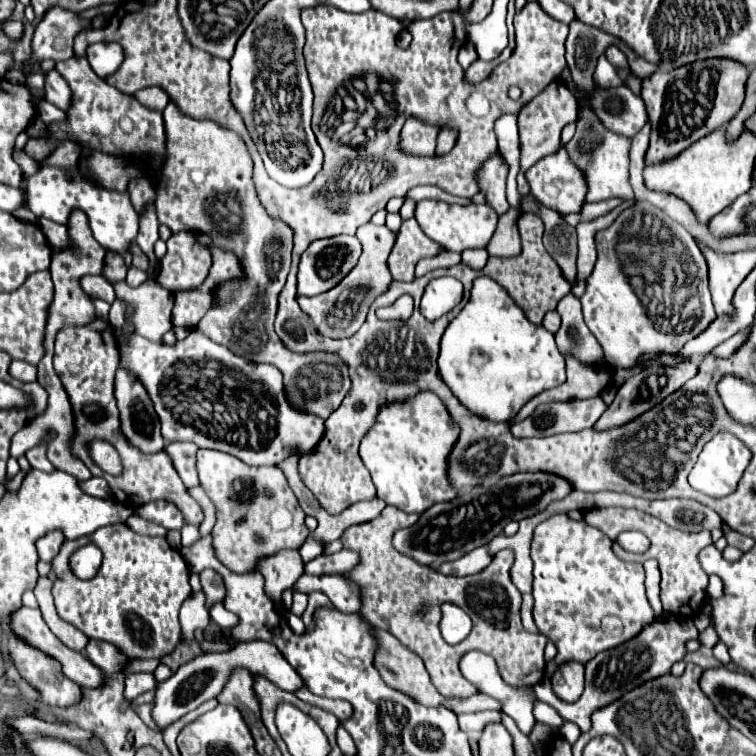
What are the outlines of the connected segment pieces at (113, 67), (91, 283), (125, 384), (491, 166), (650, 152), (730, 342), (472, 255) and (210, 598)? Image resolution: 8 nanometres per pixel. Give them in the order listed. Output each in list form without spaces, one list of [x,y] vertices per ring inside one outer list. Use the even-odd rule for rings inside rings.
[[[116,42],[90,44],[86,50],[86,56],[88,56],[92,70],[100,78],[106,78],[108,74],[116,72],[120,68],[120,64],[124,62],[124,52],[122,52],[120,44],[116,44]]]
[[[84,276],[84,280],[80,282],[80,286],[84,286],[84,290],[94,296],[94,298],[100,298],[100,300],[106,300],[106,302],[114,302],[116,296],[114,296],[114,288],[112,284],[102,278],[102,276]]]
[[[124,370],[116,372],[116,402],[120,410],[122,434],[128,444],[144,454],[156,454],[164,448],[160,436],[160,420],[144,386]]]
[[[494,152],[486,164],[480,166],[476,178],[478,178],[478,188],[486,198],[486,204],[490,204],[496,214],[504,214],[508,210],[508,200],[506,200],[506,176],[508,176],[508,162],[502,158],[500,152]]]
[[[702,60],[688,66],[680,66],[674,72],[656,70],[642,80],[642,100],[648,108],[650,122],[650,146],[646,150],[646,166],[660,164],[676,158],[684,148],[696,140],[708,136],[716,128],[730,122],[740,110],[744,100],[744,82],[748,68],[734,60]],[[666,98],[668,98],[668,122],[666,122]]]
[[[753,324],[746,327],[743,331],[735,334],[724,343],[717,346],[712,354],[721,358],[730,357],[747,339]]]
[[[476,248],[476,250],[464,250],[464,252],[462,252],[462,262],[468,264],[468,266],[472,266],[472,268],[476,268],[476,270],[484,268],[486,260],[488,260],[488,252],[482,250],[482,248]]]
[[[202,570],[200,584],[202,584],[202,590],[206,594],[206,610],[210,610],[212,604],[216,604],[216,600],[222,600],[226,594],[222,578],[214,570]]]

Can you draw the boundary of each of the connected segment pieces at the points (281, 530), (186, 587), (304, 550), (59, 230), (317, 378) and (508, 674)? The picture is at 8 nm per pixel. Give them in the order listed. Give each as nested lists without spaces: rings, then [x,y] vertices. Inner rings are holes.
[[[200,450],[198,466],[200,466],[200,474],[198,474],[200,486],[204,488],[204,492],[208,492],[208,498],[216,504],[216,524],[212,528],[214,552],[216,552],[216,558],[226,568],[234,572],[250,572],[254,570],[258,556],[268,556],[268,554],[260,554],[264,552],[260,548],[276,548],[274,552],[278,552],[282,548],[300,548],[304,544],[308,530],[304,526],[302,508],[296,496],[292,494],[292,490],[288,488],[282,472],[276,470],[276,466],[252,468],[244,464],[242,460],[238,460],[236,456],[218,452],[218,450]]]
[[[108,526],[98,528],[93,534],[76,540],[66,540],[52,562],[52,568],[56,572],[56,582],[52,588],[56,610],[58,614],[78,626],[88,638],[106,640],[110,644],[116,644],[130,660],[134,658],[162,658],[164,654],[172,652],[174,646],[180,642],[180,624],[178,624],[178,610],[182,602],[190,596],[190,570],[182,554],[164,538],[150,538],[140,536],[132,532],[128,526]],[[86,544],[95,544],[104,554],[104,562],[98,570],[98,574],[92,580],[80,580],[74,576],[70,568],[70,556],[77,548]]]
[[[308,540],[308,544],[304,544],[304,546],[300,548],[300,556],[302,556],[304,564],[310,562],[310,560],[314,560],[316,556],[320,556],[320,554],[322,554],[322,548],[324,548],[322,542],[318,542],[318,540]]]
[[[40,218],[38,224],[42,226],[42,232],[44,232],[44,236],[48,238],[48,242],[50,242],[52,246],[58,246],[58,248],[62,250],[62,248],[66,248],[66,246],[70,244],[64,224],[56,224],[56,222],[46,220],[46,218]]]
[[[172,102],[164,108],[164,128],[168,132],[168,172],[160,168],[158,182],[156,182],[155,208],[158,220],[166,224],[172,232],[198,232],[212,238],[212,242],[232,252],[242,262],[242,278],[230,278],[222,284],[218,284],[212,290],[214,304],[208,308],[200,324],[196,324],[194,330],[208,336],[216,344],[226,346],[230,352],[244,356],[246,360],[252,360],[256,364],[272,364],[282,372],[284,388],[288,388],[288,402],[292,408],[300,408],[302,412],[314,412],[322,420],[326,420],[342,402],[350,388],[348,380],[348,368],[336,354],[324,354],[324,352],[312,352],[312,354],[298,354],[284,348],[280,338],[274,332],[274,316],[278,310],[278,294],[282,292],[290,268],[290,252],[292,252],[292,230],[282,222],[270,218],[262,204],[258,202],[254,184],[252,184],[252,160],[250,154],[240,140],[240,136],[232,130],[222,128],[216,122],[210,120],[194,120],[184,116]],[[202,172],[206,174],[204,182],[194,182],[192,174]]]
[[[386,506],[384,512],[376,520],[370,520],[370,522],[364,522],[364,524],[352,524],[352,528],[346,528],[344,536],[340,536],[344,549],[355,551],[360,556],[360,562],[346,576],[348,576],[348,580],[352,580],[354,584],[360,584],[360,588],[364,588],[362,616],[366,620],[370,620],[372,624],[376,624],[378,628],[390,630],[392,634],[396,634],[396,638],[404,646],[414,650],[424,660],[424,666],[428,668],[432,684],[444,696],[476,694],[476,686],[470,684],[468,680],[464,680],[464,676],[460,676],[460,656],[464,656],[470,650],[480,650],[480,652],[490,654],[496,660],[498,672],[500,672],[500,676],[504,678],[506,684],[512,684],[512,686],[534,686],[534,684],[538,684],[544,676],[544,646],[546,646],[548,638],[542,636],[542,634],[530,634],[522,628],[522,622],[520,622],[522,594],[510,580],[510,566],[514,562],[512,550],[496,552],[492,564],[478,574],[464,576],[464,578],[444,576],[444,574],[440,574],[440,572],[436,572],[428,566],[418,566],[414,560],[410,560],[408,556],[402,556],[400,552],[394,550],[392,542],[390,542],[394,530],[404,528],[404,526],[412,526],[416,520],[418,520],[416,514],[408,514],[408,512],[402,512],[400,508]],[[444,602],[452,602],[452,604],[460,606],[474,622],[470,636],[456,646],[446,644],[444,638],[440,636],[440,630],[438,630],[440,604],[444,604]],[[420,608],[428,608],[428,612],[424,612],[424,616],[416,616],[416,612],[420,612]]]

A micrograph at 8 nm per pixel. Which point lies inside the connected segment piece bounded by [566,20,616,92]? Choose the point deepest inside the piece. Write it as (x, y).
(584, 44)

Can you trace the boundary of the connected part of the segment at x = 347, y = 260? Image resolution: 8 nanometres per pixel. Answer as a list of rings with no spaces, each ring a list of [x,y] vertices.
[[[332,236],[324,240],[314,240],[302,254],[298,266],[298,296],[316,296],[334,288],[358,262],[362,246],[356,236]]]

